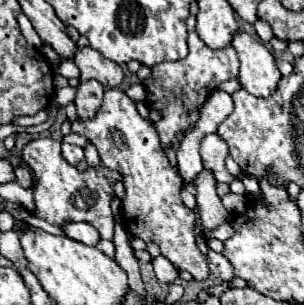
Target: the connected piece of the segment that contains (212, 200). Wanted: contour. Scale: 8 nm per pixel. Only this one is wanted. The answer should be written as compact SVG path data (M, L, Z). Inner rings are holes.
M202 169L194 177L194 187L196 187L196 209L200 217L200 231L204 243L208 243L208 237L204 233L222 225L226 221L228 211L216 193L216 179L210 169Z

